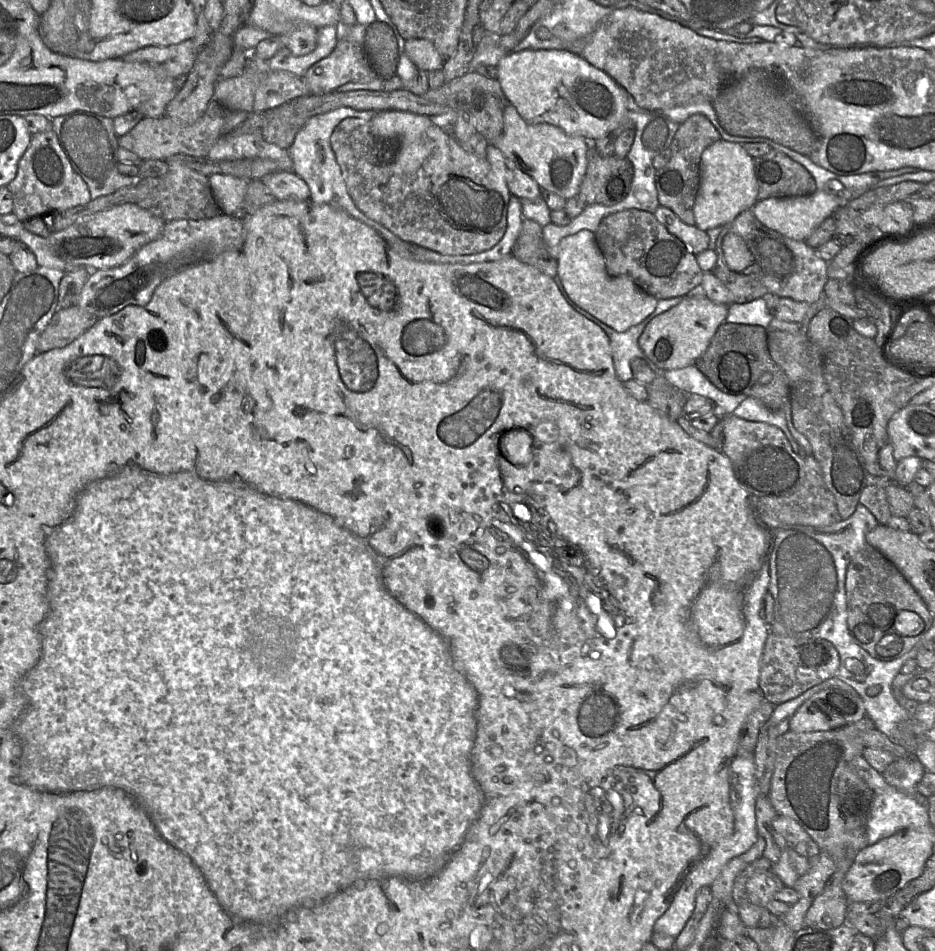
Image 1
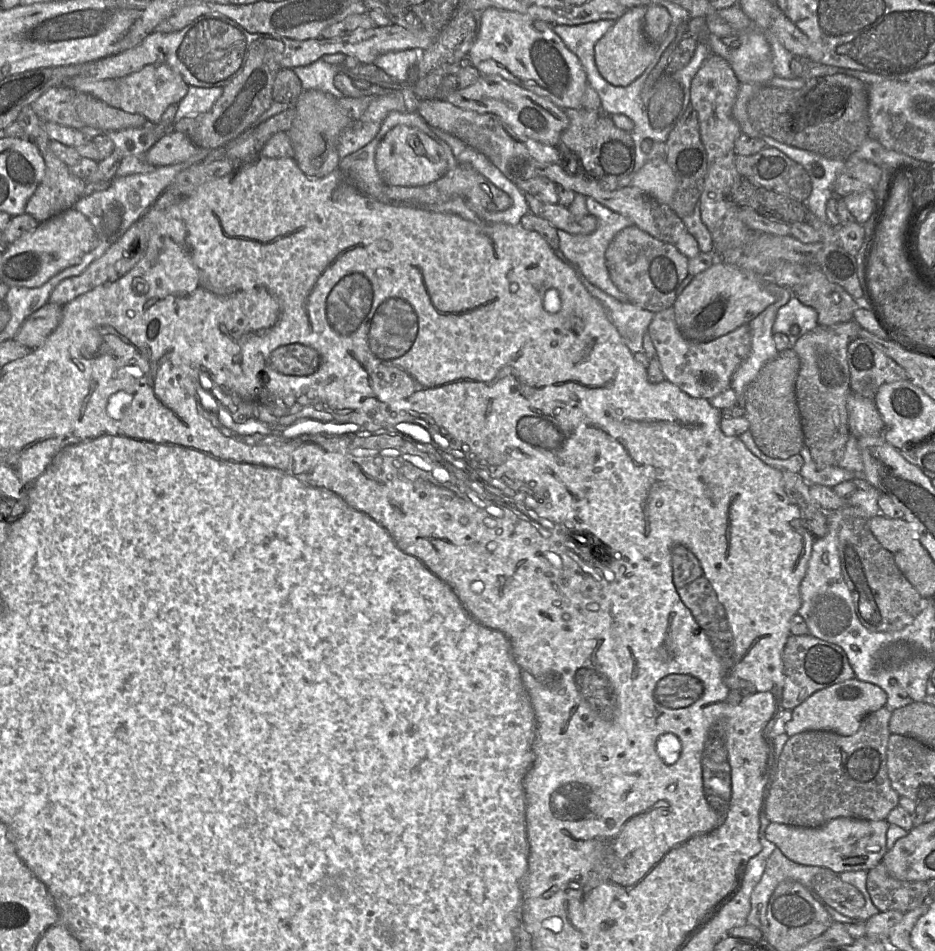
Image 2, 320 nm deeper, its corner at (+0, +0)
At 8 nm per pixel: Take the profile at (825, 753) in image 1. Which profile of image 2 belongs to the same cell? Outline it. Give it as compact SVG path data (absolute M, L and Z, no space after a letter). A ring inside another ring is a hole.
M882 707L874 712L869 713L861 720L858 730L850 736L842 736L831 731L806 731L789 737L778 758L774 779L767 792L765 814L768 820L770 822L806 828L820 827L830 820L838 817L849 817L870 821L885 820L892 809L899 804L900 798L898 793L891 786L886 766L887 745L891 735L889 729L891 714L892 712L886 707Z

